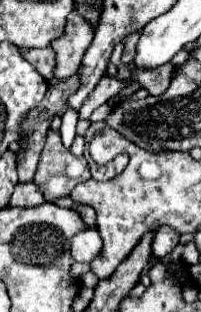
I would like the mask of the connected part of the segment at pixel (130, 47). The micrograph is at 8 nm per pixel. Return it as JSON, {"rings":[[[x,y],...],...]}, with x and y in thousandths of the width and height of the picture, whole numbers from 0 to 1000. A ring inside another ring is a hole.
{"rings":[[[672,99],[672,106],[652,106],[652,125],[622,119],[622,151],[612,151],[612,202],[622,208],[652,208],[672,176],[682,176],[682,125],[692,125],[692,112],[701,112],[701,99]]]}

